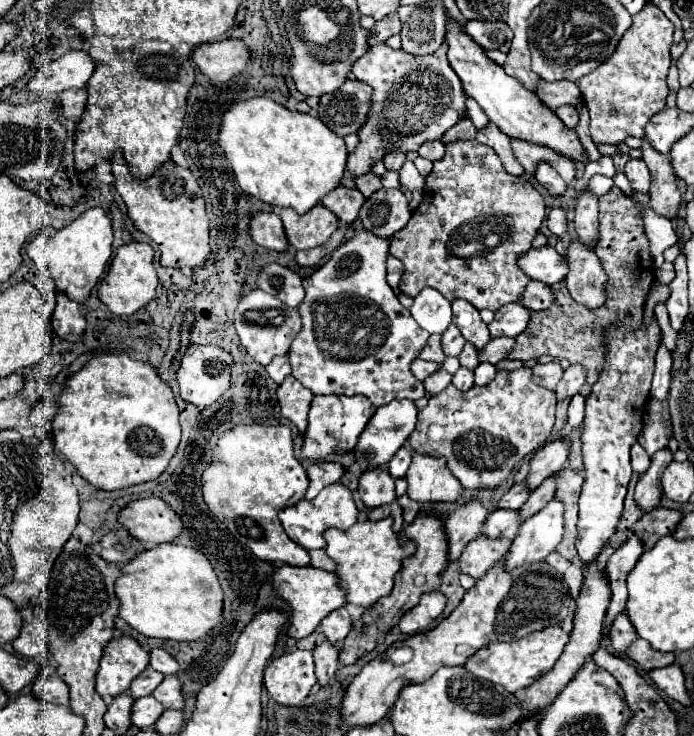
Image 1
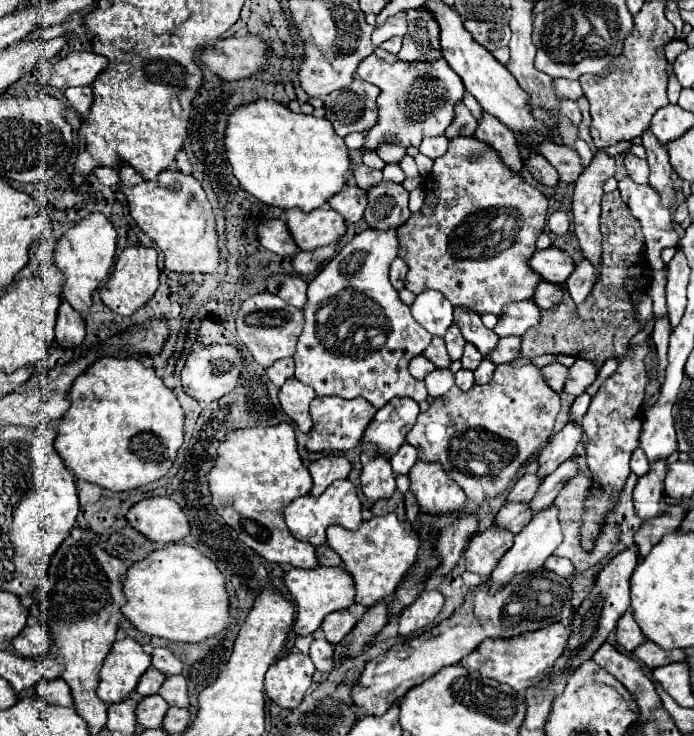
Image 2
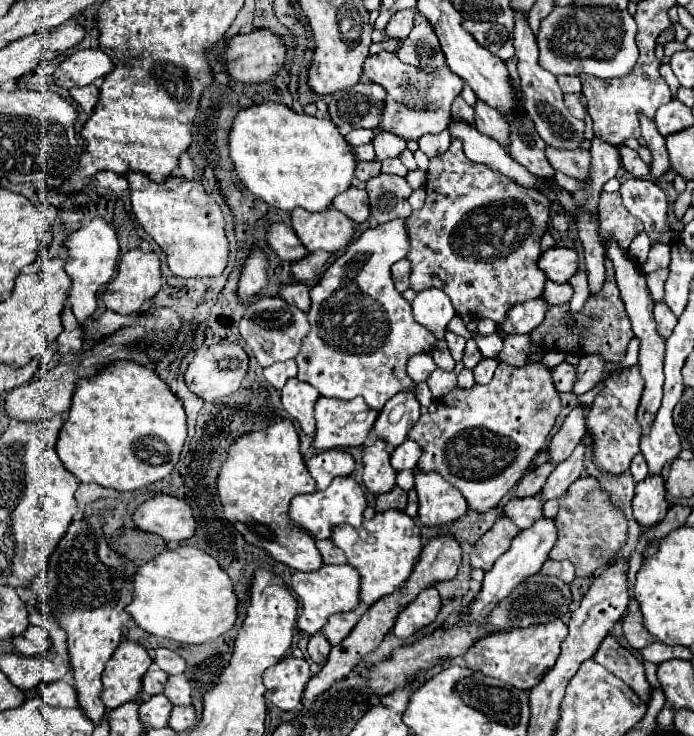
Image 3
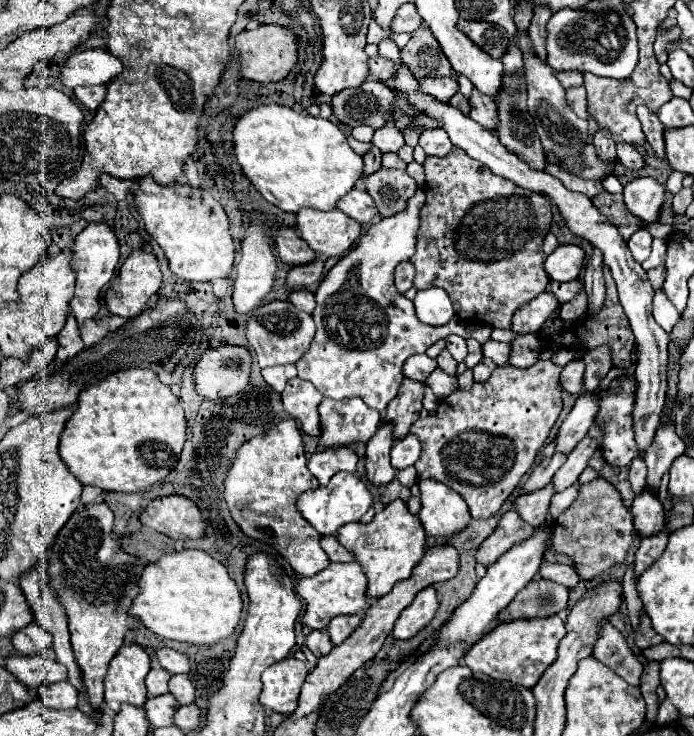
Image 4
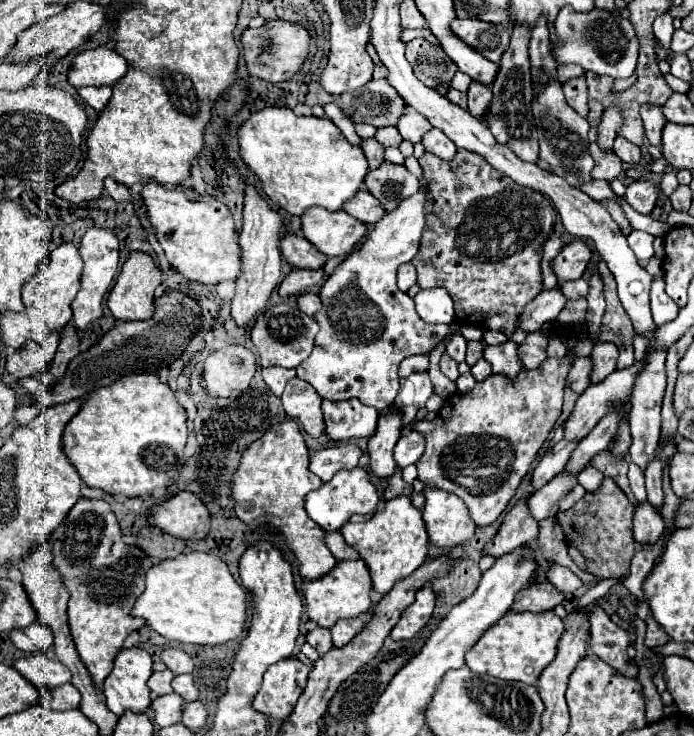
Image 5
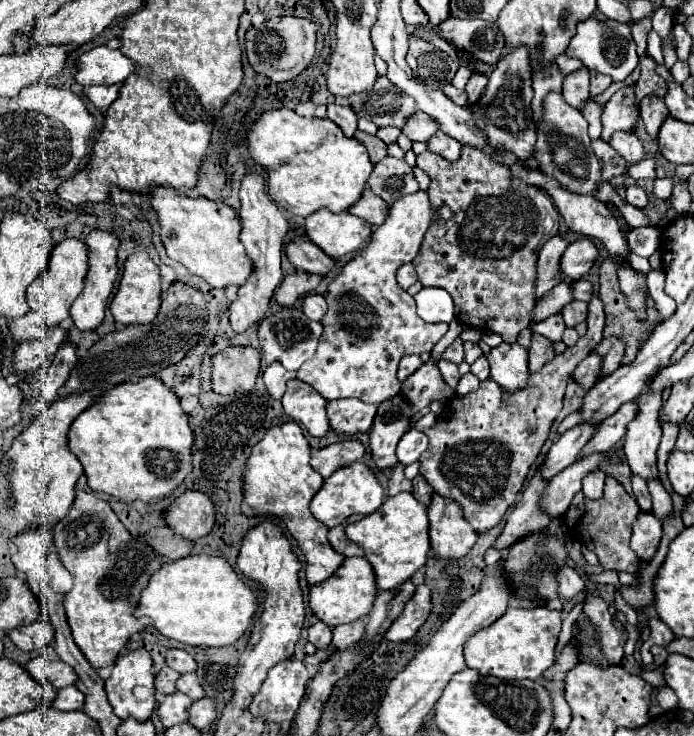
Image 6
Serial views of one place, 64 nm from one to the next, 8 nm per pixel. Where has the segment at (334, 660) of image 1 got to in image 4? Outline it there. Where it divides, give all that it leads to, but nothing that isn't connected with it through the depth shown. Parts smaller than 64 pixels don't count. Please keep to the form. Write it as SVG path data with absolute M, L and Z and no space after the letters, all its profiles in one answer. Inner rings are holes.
M326 630L310 632L310 636L306 638L306 646L316 658L320 658L320 656L324 656L324 654L328 654L332 650L332 642L330 642Z

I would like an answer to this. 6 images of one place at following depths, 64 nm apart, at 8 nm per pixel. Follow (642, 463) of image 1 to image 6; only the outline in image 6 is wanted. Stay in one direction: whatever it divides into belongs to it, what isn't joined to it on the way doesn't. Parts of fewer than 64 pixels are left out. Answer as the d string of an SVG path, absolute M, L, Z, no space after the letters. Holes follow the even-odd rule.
M632 474L632 492L636 496L636 502L638 502L640 510L642 512L652 512L652 500L650 500L650 494L648 494L648 488L646 488L646 480L642 476Z

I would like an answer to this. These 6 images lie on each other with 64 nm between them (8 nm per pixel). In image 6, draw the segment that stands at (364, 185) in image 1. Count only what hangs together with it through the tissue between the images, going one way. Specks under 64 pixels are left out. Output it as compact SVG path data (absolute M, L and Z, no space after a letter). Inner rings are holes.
M356 132L356 136L354 136L356 140L360 140L364 146L366 146L366 150L368 150L368 154L370 154L370 162L372 164L378 164L384 156L386 156L386 144L380 140L380 138L376 138L376 136L370 136L370 134L364 134L364 132Z

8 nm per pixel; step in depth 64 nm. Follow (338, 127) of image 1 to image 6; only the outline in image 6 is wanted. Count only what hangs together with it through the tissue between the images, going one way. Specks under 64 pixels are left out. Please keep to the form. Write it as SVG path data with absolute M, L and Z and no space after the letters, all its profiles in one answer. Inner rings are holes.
M386 76L378 78L368 92L350 96L348 104L358 116L368 114L376 126L402 128L406 118L416 112L416 102L408 94L396 92Z

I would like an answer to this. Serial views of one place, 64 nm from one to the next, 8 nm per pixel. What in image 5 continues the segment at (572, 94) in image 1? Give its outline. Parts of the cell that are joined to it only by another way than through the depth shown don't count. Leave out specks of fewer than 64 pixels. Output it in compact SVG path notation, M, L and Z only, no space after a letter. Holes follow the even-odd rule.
M564 64L564 66L558 68L558 80L562 84L572 80L572 78L580 78L580 76L584 76L584 70L580 66L576 66L576 64Z

